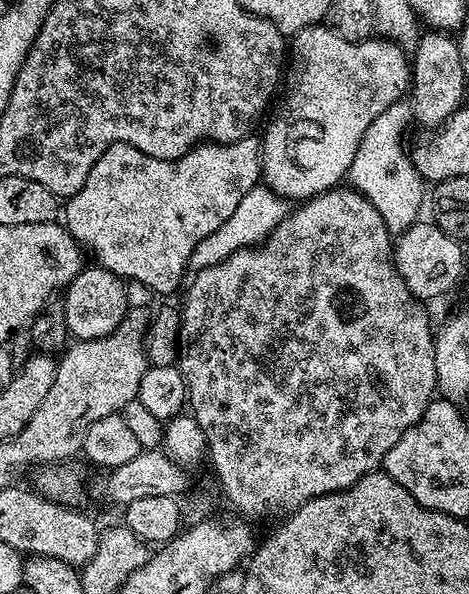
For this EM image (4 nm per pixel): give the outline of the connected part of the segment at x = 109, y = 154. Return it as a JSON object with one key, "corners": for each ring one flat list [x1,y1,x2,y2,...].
{"corners":[[253,135,230,144,203,142,179,160,152,158,131,144,114,144,100,154,81,190,65,201,64,227,98,259,95,261,101,267,121,276,123,281,135,280,154,292,170,292,188,272,195,246,232,218,240,198,259,187,261,174,262,149]]}

